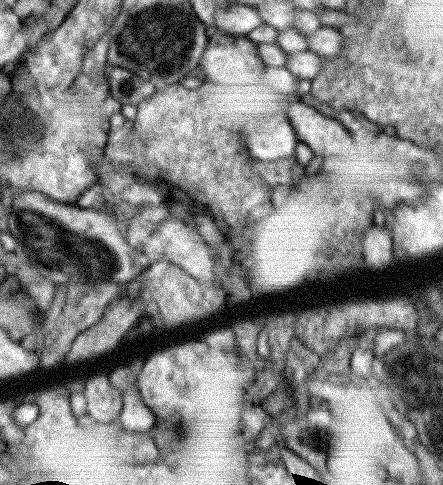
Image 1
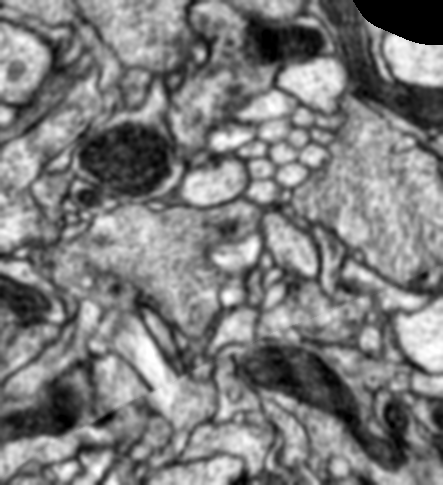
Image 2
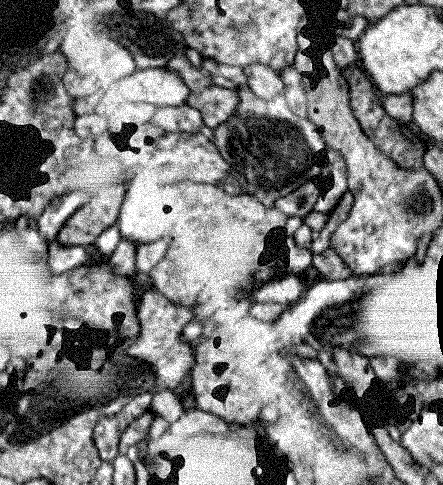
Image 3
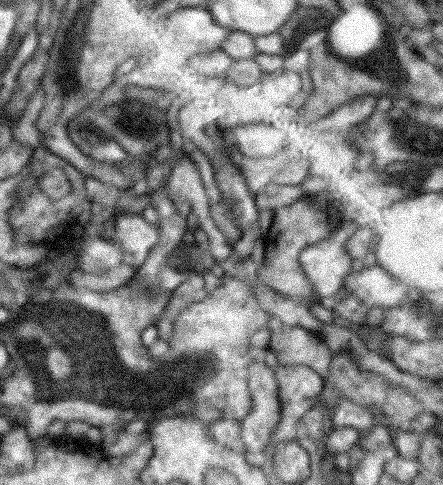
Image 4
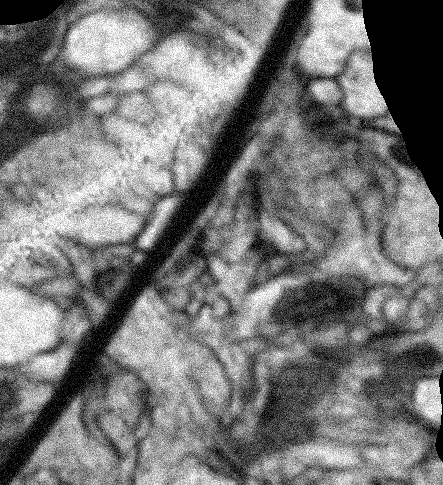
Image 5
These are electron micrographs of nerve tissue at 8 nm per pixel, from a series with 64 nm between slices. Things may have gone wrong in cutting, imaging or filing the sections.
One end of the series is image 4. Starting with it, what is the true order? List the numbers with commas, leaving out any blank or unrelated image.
4, 5, 3, 1, 2

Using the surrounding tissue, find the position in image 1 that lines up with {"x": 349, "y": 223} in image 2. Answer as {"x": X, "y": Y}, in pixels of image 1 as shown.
{"x": 379, "y": 106}

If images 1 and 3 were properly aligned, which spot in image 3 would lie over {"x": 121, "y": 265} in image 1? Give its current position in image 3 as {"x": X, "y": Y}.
{"x": 310, "y": 329}

